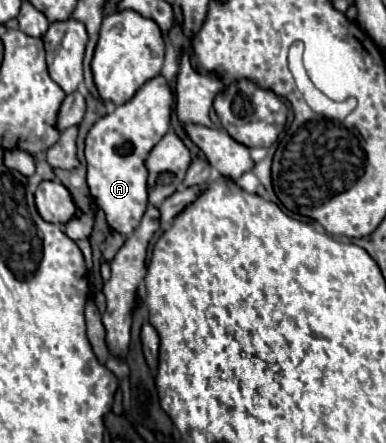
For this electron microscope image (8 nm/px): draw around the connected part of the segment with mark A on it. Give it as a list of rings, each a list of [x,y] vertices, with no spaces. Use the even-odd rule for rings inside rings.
[[[161,76],[145,82],[135,96],[117,106],[113,114],[99,118],[85,138],[85,158],[87,158],[87,184],[97,206],[105,212],[107,224],[129,236],[141,222],[147,210],[147,156],[159,144],[159,140],[169,130],[173,94]]]

